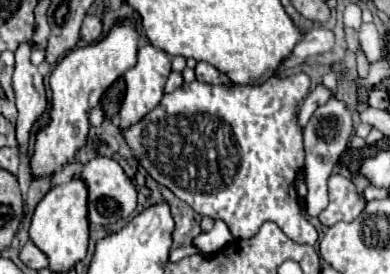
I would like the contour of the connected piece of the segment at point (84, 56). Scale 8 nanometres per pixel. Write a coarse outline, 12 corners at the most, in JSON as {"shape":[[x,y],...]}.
{"shape":[[116,24],[50,76],[32,178],[50,178],[88,140],[88,114],[136,64],[138,32]]}

